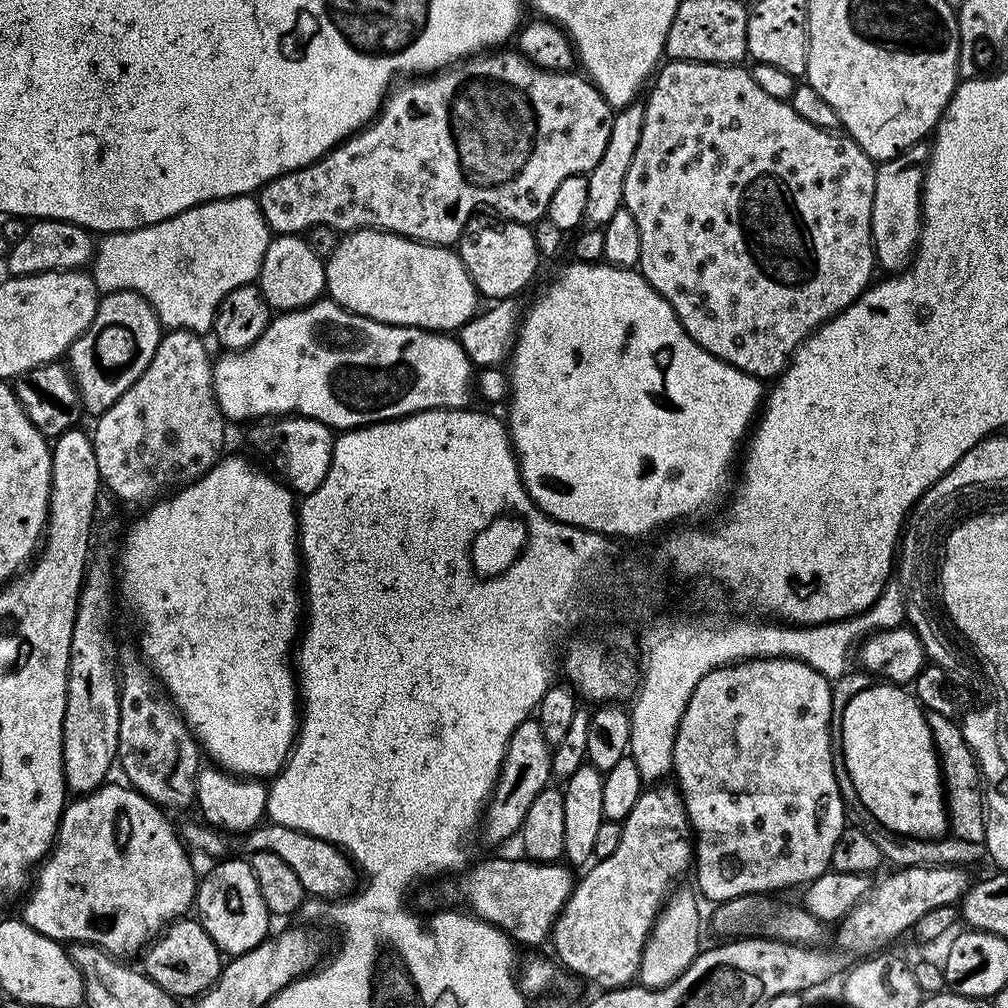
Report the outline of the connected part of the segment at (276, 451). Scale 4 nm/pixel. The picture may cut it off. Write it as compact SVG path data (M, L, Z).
M306 416L275 417L255 423L250 432L253 446L270 458L274 469L295 493L313 493L325 481L333 460L335 435L327 424Z

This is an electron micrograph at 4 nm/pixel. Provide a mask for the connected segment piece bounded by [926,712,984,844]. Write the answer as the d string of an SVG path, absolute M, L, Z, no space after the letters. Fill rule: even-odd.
M928 712L926 716L930 738L936 744L936 750L942 765L942 788L946 793L946 815L951 835L966 842L984 842L984 790L980 779L980 768L976 765L974 754L960 733L960 725L953 717L937 712Z

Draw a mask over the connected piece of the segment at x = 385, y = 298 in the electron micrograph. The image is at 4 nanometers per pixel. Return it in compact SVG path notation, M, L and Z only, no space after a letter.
M359 228L356 232L350 232L339 237L337 248L331 257L326 260L324 269L324 282L327 295L333 304L341 304L346 310L362 314L366 318L374 318L383 324L401 324L407 328L422 328L429 332L442 332L452 334L459 330L468 320L476 316L478 307L478 293L466 266L460 261L459 255L451 247L439 244L424 244L421 240L411 240L405 236L399 236L393 232L382 232L378 228Z

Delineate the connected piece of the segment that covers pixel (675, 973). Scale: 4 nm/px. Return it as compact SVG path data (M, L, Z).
M675 892L665 899L664 907L657 914L652 933L648 935L648 941L642 950L638 980L646 988L665 988L670 982L678 979L702 951L697 897L692 897L688 892Z

